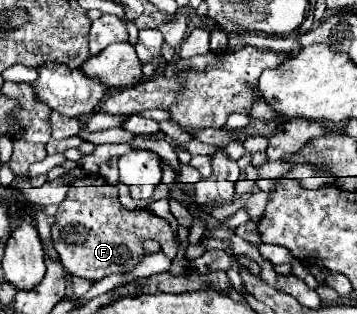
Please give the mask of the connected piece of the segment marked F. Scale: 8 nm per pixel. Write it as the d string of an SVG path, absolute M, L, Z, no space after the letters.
M83 177L71 185L67 199L59 205L59 211L55 215L51 239L69 275L87 281L101 281L107 275L133 269L145 257L143 241L147 239L159 241L161 251L169 259L175 259L179 247L165 219L147 209L125 209L117 199L117 187L107 185L95 177Z

